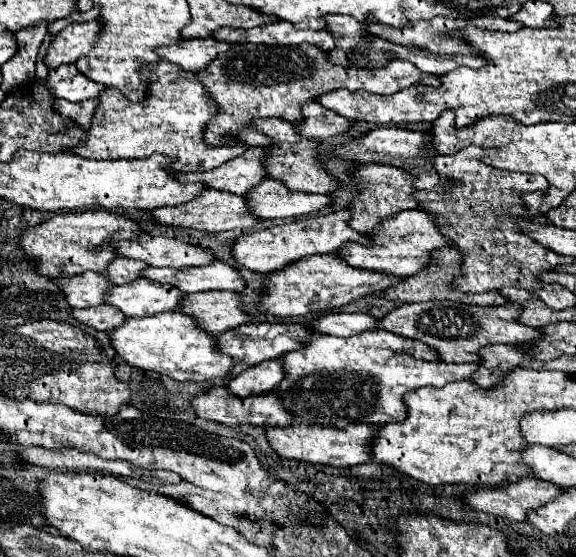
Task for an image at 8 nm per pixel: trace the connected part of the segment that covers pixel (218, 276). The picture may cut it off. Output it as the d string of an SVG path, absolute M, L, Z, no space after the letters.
M213 262L209 266L195 268L145 268L141 278L171 284L181 292L207 292L207 290L231 290L241 292L245 288L243 276L225 262Z

